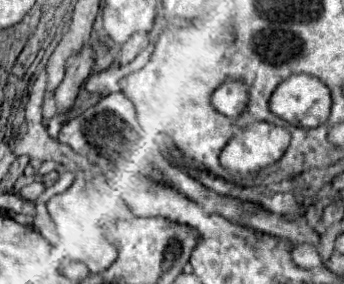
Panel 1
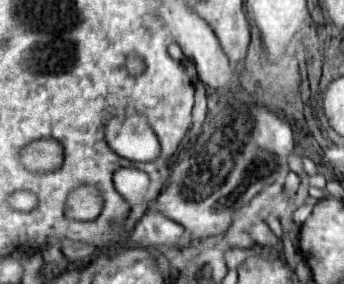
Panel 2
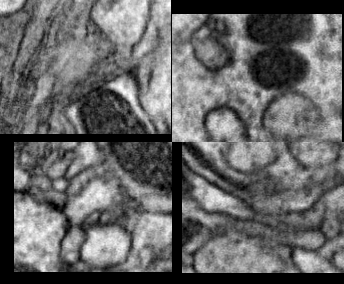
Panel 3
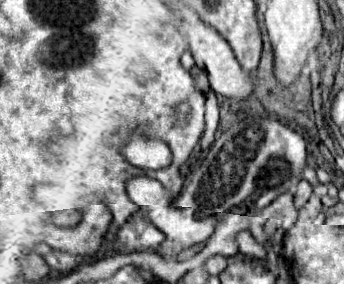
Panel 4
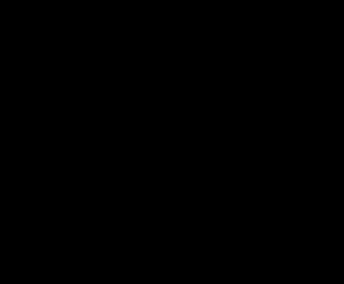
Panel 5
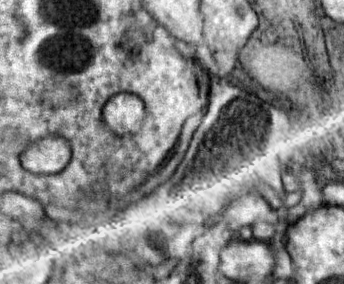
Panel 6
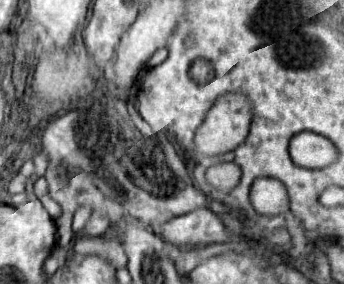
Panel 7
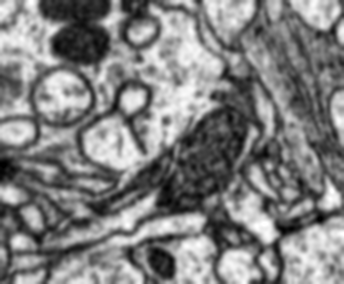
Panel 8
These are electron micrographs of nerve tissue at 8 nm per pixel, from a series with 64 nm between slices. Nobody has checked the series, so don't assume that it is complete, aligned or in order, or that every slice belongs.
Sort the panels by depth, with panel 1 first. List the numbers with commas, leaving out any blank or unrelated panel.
1, 8, 3, 6, 7, 2, 4

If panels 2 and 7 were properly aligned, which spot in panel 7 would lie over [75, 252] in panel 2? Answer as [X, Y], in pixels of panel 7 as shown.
[278, 246]

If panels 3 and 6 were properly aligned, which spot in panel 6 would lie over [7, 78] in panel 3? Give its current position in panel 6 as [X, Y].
[341, 85]

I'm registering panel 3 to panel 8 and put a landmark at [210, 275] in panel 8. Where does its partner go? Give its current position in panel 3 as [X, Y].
[133, 252]

